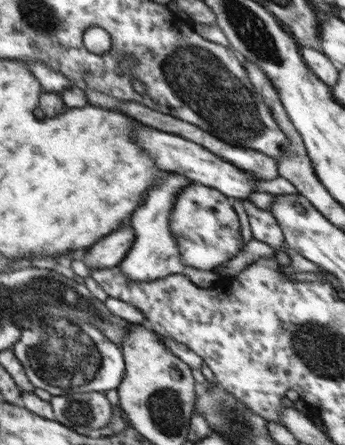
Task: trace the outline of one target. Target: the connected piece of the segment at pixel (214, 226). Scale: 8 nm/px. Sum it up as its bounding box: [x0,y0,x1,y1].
[172,181,242,274]

